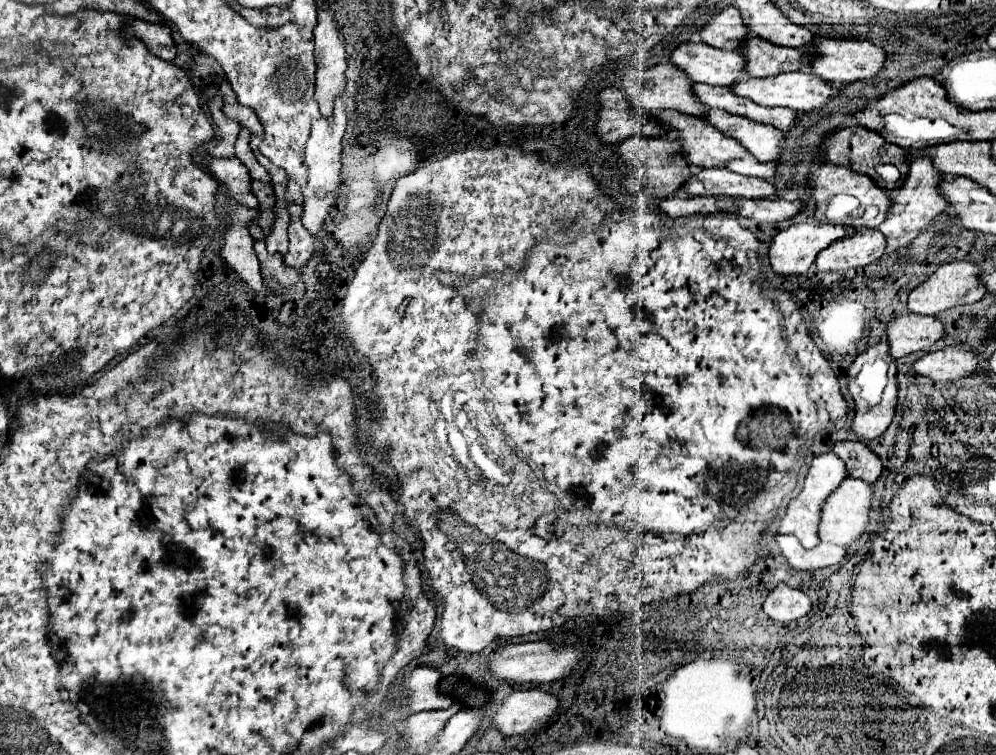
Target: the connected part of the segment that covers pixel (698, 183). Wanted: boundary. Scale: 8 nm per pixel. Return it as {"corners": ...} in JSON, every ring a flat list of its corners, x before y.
{"corners":[[704,168,684,184,684,190,692,196,724,194,732,198,776,198,772,182,740,176,728,168]]}

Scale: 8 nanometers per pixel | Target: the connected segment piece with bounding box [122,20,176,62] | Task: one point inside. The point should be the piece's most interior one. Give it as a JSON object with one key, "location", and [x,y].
{"location":[157,38]}

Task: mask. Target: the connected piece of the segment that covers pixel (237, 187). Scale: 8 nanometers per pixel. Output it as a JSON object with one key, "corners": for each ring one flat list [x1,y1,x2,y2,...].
{"corners":[[212,158,208,164,208,170,220,182,220,186,226,190,230,198,234,198,246,208,258,208,258,200,252,194,250,172,238,158,230,158,230,160]]}

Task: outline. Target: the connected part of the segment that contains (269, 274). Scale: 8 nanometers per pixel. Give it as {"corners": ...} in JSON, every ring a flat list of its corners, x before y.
{"corners":[[260,240,254,244,254,248,256,248,256,256,260,260,262,274,264,274,266,282,268,282,268,286,272,290,276,290,278,294,286,294,288,290,292,290,296,286,296,282,300,280,300,270,288,268,284,264,284,256,268,254,266,244,260,242]]}

